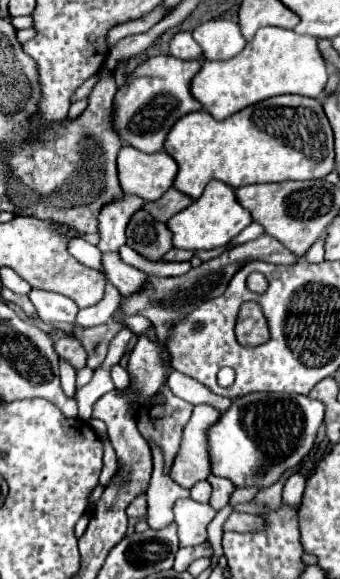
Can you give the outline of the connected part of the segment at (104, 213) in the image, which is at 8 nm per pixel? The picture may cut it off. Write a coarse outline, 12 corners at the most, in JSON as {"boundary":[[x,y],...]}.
{"boundary":[[122,194],[100,210],[102,252],[126,244],[124,228],[144,200]]}

